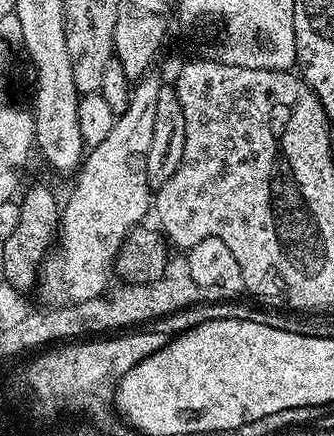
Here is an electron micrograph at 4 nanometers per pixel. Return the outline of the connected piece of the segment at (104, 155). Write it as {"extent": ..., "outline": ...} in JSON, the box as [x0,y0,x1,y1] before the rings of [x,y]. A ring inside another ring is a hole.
{"extent":[40,72,163,303],"outline":[[[154,72],[147,73],[146,77],[133,83],[128,108],[124,108],[124,112],[115,117],[107,138],[101,144],[89,147],[88,153],[83,157],[76,174],[78,183],[60,210],[56,245],[46,255],[40,271],[40,290],[42,286],[43,296],[50,301],[47,303],[83,302],[105,294],[111,285],[110,276],[112,278],[115,258],[122,242],[129,231],[143,221],[142,217],[151,213],[152,187],[146,175],[146,157],[148,147],[152,144],[152,128],[156,128],[156,100],[160,97],[163,85],[163,79],[158,79]]]}

